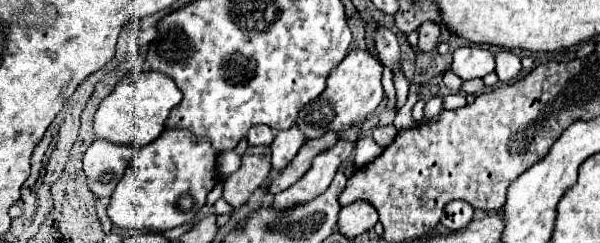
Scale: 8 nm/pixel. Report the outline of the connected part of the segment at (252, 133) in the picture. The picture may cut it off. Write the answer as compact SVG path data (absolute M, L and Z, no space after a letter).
M256 125L248 131L248 145L270 145L274 131L268 125Z

